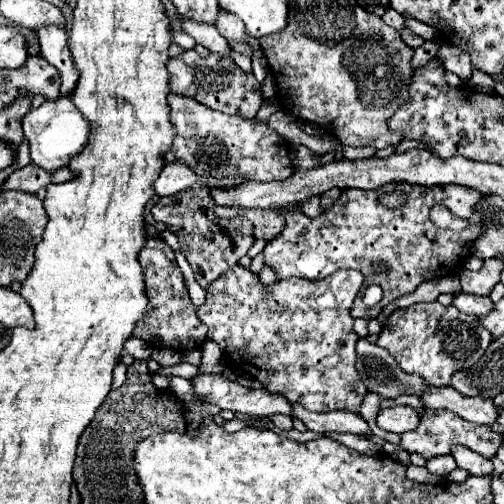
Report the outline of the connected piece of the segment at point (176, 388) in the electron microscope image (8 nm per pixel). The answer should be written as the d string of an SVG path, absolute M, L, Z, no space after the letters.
M170 376L170 390L176 392L176 396L178 396L182 402L200 402L200 404L204 404L202 398L196 398L194 388L192 388L190 384L192 384L192 380L178 378L178 376Z

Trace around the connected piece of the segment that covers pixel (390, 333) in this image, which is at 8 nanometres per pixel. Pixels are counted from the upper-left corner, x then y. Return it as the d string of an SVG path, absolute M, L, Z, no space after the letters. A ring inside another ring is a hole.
M430 302L394 310L388 316L376 344L386 348L404 372L420 374L432 386L450 386L452 372L472 368L484 356L492 340L492 334L480 324L478 316L464 314L454 306ZM450 308L452 316L446 314Z

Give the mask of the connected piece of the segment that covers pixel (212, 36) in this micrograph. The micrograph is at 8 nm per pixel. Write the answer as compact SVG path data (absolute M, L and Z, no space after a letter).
M178 16L182 30L186 34L190 34L198 44L206 46L210 52L218 52L218 54L228 54L230 46L226 42L224 36L220 36L218 28L214 24L204 24L204 22L196 22L196 20L188 20L184 16Z

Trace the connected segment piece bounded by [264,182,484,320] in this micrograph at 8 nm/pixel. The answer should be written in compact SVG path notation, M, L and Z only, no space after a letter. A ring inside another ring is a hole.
M398 182L398 184L388 184L382 186L378 190L354 190L348 188L346 192L346 204L344 204L344 196L340 200L334 202L334 206L330 206L328 210L324 210L318 218L308 218L304 216L300 210L298 212L290 212L290 216L286 218L286 226L284 232L280 236L276 236L276 240L270 240L264 248L266 254L266 264L274 268L278 278L288 278L288 276L298 276L298 278L306 278L306 280L320 280L324 276L330 276L332 272L340 270L340 268L356 268L364 274L364 288L368 284L380 284L384 288L384 296L382 300L368 308L362 304L362 292L358 296L358 304L352 306L352 318L364 318L364 320L374 320L382 308L386 308L392 300L410 294L416 290L416 286L420 282L438 278L438 276L450 276L456 274L462 260L464 260L464 248L462 242L467 248L467 256L469 250L473 246L474 241L480 236L482 228L484 228L484 212L474 210L474 206L482 200L480 192L472 190L472 188L464 188L464 186L456 186L456 184L444 184L444 186L432 186L432 188L424 188L418 184L408 184L408 182ZM384 192L408 192L408 204L400 210L390 210L390 208L382 208L382 204L376 204L376 200L384 194ZM442 204L448 206L452 210L452 214L464 218L469 226L460 232L454 230L440 230L438 226L434 226L428 220L428 212L432 206ZM374 260L382 260L388 266L386 274L376 274L372 272L372 262Z

